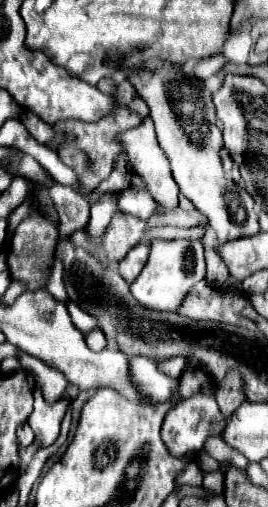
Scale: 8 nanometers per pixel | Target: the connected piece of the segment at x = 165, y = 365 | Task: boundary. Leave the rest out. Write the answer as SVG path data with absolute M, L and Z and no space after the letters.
M178 356L178 358L168 358L168 360L162 360L160 362L160 370L170 376L170 378L180 378L182 372L184 372L184 358Z

